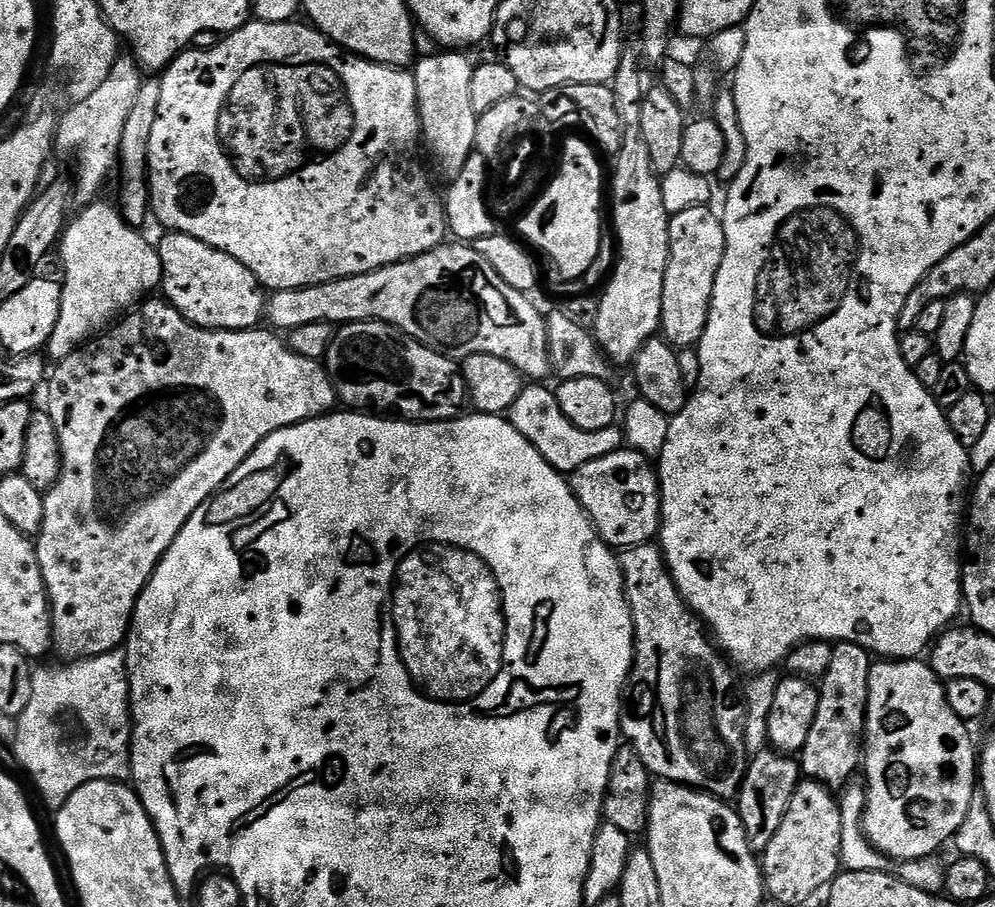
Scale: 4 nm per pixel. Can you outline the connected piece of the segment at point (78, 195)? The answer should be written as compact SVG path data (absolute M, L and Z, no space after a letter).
M120 58L106 77L97 95L71 105L68 113L59 117L54 133L54 144L68 156L77 160L74 179L74 200L87 206L97 199L104 188L108 175L113 175L120 159L122 130L126 130L126 114L138 99L142 83L142 69L132 58Z

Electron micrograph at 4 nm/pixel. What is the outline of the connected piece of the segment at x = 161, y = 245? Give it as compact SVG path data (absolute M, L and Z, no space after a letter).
M169 231L164 235L168 236L158 240L158 251L164 275L162 296L167 303L200 328L241 332L261 323L266 312L265 289L238 258L181 232Z

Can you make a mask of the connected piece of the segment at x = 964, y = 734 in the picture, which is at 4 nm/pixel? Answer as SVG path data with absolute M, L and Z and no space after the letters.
M913 658L910 660L881 659L873 663L870 670L870 690L868 691L868 715L862 737L862 772L866 777L868 789L868 801L864 811L864 836L873 844L882 855L892 862L906 860L926 860L937 855L936 851L944 843L955 837L959 827L966 821L967 811L978 796L978 748L972 745L972 736L968 733L969 725L960 720L958 714L951 709L945 692L945 681L934 674L931 663L923 659Z

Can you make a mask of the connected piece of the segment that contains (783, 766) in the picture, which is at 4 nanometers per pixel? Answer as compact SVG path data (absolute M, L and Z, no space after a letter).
M765 750L755 753L749 759L738 793L738 811L753 852L764 853L766 846L770 846L770 841L774 839L774 834L778 834L778 826L782 826L782 818L786 818L790 798L794 798L794 790L800 785L801 779L800 761L791 755Z

